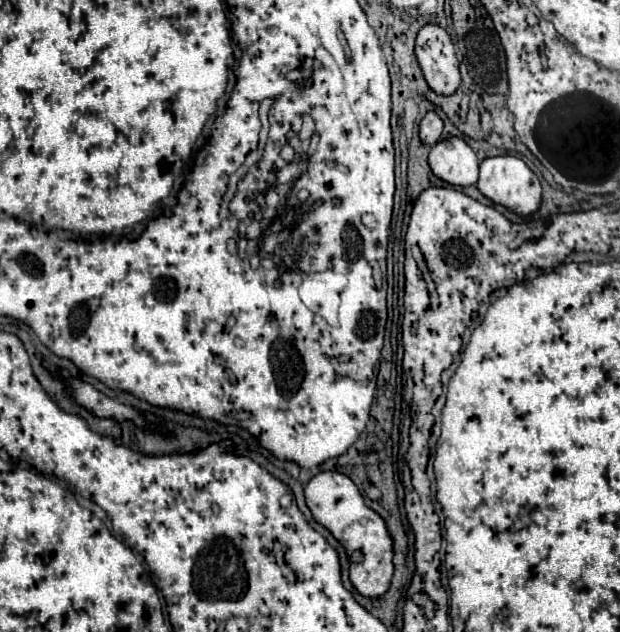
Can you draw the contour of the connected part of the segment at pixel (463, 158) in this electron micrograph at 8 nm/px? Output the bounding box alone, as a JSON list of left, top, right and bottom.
[429,137,479,187]

